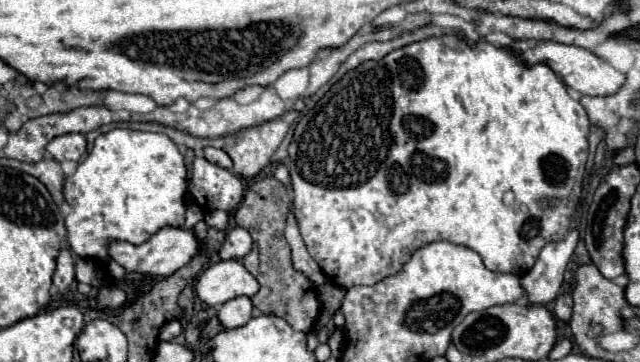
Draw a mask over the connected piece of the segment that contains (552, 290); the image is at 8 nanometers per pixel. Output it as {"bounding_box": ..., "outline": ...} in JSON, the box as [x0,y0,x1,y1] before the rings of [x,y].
{"bounding_box":[521,230,579,306],"outline":[[[571,230],[565,240],[547,244],[541,250],[535,266],[525,276],[521,276],[521,286],[527,292],[527,306],[549,304],[551,300],[557,298],[577,238],[579,232]]]}

